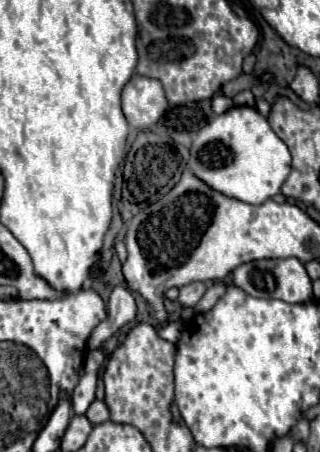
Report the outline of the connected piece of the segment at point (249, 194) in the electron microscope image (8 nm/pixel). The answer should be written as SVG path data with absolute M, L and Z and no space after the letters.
M231 107L213 117L191 145L191 171L227 197L259 205L277 195L291 171L291 153L255 107Z

